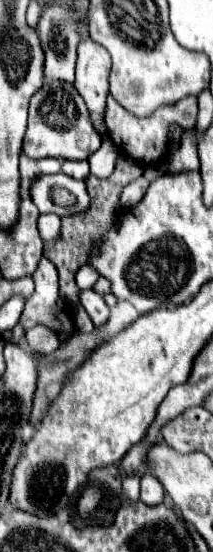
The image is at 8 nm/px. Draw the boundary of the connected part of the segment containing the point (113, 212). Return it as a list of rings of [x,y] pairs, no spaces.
[[[121,155],[117,159],[117,165],[115,165],[115,171],[111,177],[107,179],[99,179],[95,175],[87,175],[83,181],[87,185],[87,193],[91,197],[91,205],[85,213],[79,213],[79,215],[63,215],[61,217],[61,233],[55,241],[45,241],[45,247],[43,247],[43,257],[51,259],[51,263],[57,267],[59,271],[59,287],[61,287],[61,295],[63,299],[67,299],[69,303],[77,303],[79,301],[79,287],[75,283],[75,273],[81,265],[87,263],[87,251],[91,249],[91,243],[93,239],[97,239],[99,231],[103,227],[107,227],[107,223],[113,223],[117,217],[119,217],[119,211],[121,211],[121,203],[119,203],[119,197],[121,197],[121,191],[125,185],[131,183],[131,179],[137,179],[141,177],[145,171],[145,165],[139,163],[137,159],[131,159],[129,155]]]

